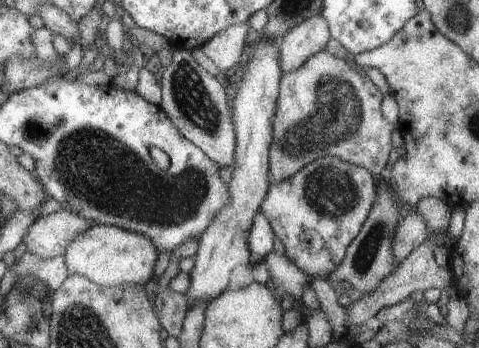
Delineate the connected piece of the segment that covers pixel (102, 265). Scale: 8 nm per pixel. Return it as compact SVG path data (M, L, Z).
M95 224L83 233L76 235L75 239L69 242L62 256L69 274L85 276L100 286L122 286L123 284L143 286L152 276L153 263L155 263L158 253L153 242L143 234L124 230L117 226Z

